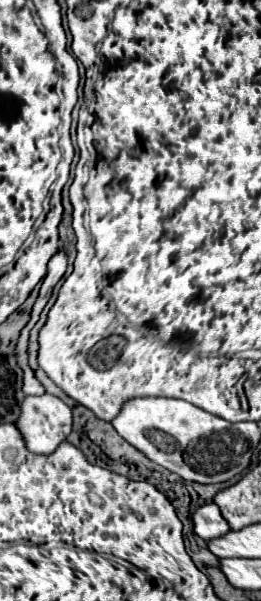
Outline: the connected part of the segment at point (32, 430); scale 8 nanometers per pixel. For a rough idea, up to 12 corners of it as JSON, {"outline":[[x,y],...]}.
{"outline":[[52,394],[22,402],[28,450],[50,454],[72,432],[72,410]]}

